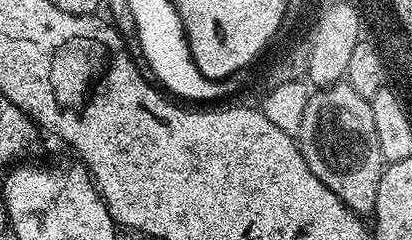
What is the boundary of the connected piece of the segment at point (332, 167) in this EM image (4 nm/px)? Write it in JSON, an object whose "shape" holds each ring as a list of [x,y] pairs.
{"shape":[[[340,80],[333,86],[316,89],[305,104],[305,116],[301,116],[301,128],[297,135],[299,151],[309,164],[309,172],[329,188],[354,214],[374,215],[377,204],[377,188],[385,169],[385,159],[381,152],[381,140],[377,140],[377,124],[373,120],[373,108],[368,99],[357,96],[346,81]]]}

